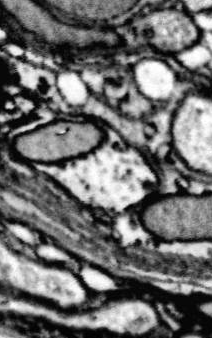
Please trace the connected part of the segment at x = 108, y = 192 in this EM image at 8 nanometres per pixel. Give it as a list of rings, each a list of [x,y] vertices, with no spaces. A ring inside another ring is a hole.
[[[95,121],[99,129],[103,129],[103,141],[91,151],[81,157],[65,159],[61,163],[33,163],[31,167],[35,173],[47,175],[53,183],[65,189],[73,199],[77,199],[83,207],[95,211],[127,211],[135,205],[141,205],[149,199],[151,193],[157,191],[157,173],[147,163],[141,151],[127,145],[115,129],[107,127],[103,121]]]

